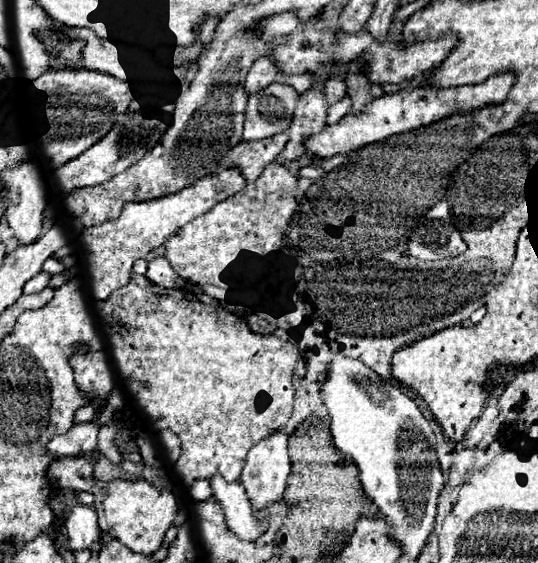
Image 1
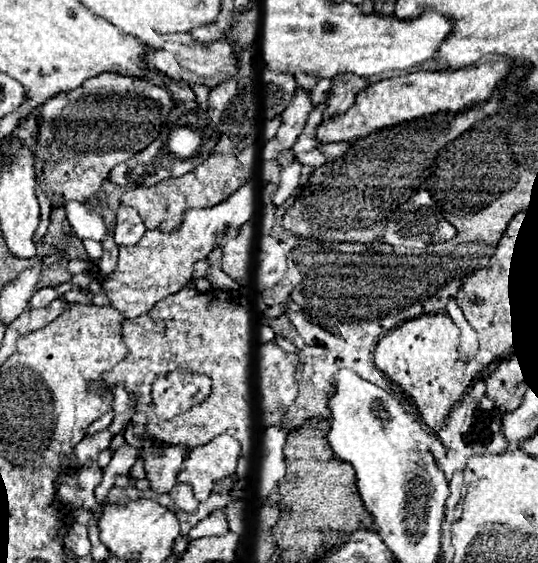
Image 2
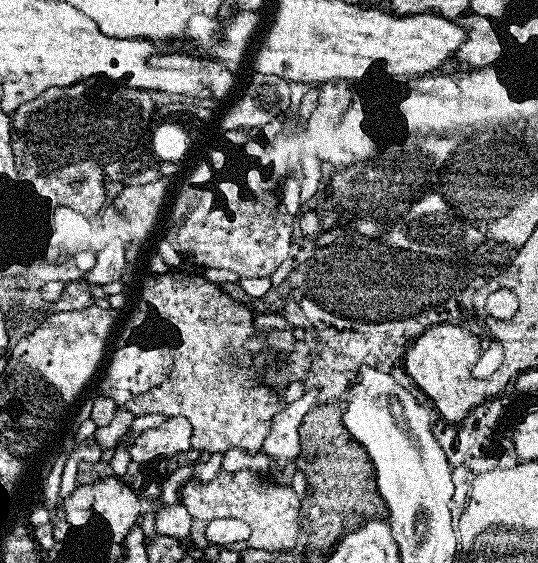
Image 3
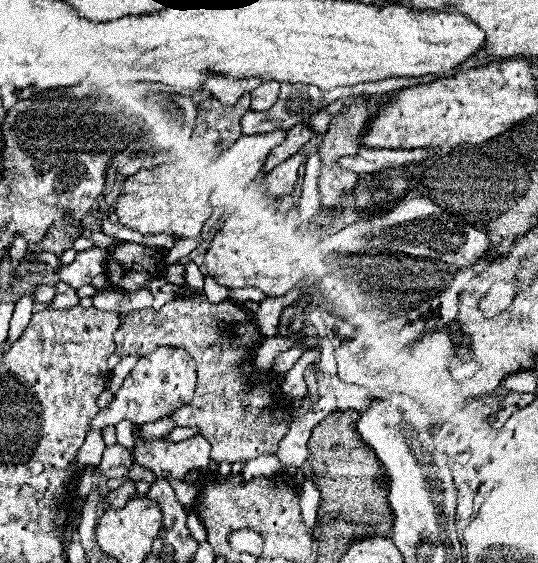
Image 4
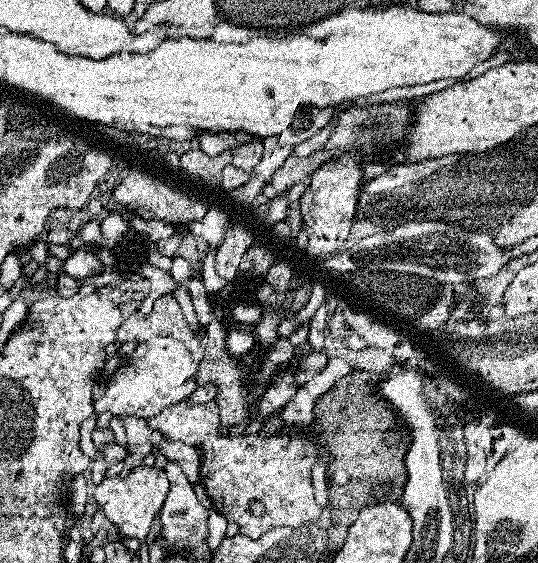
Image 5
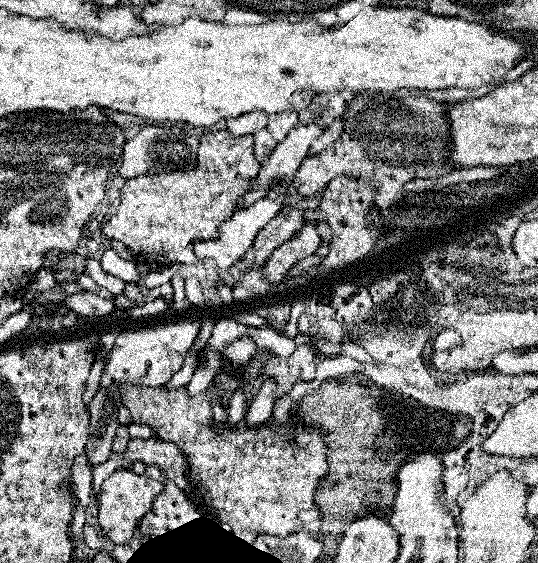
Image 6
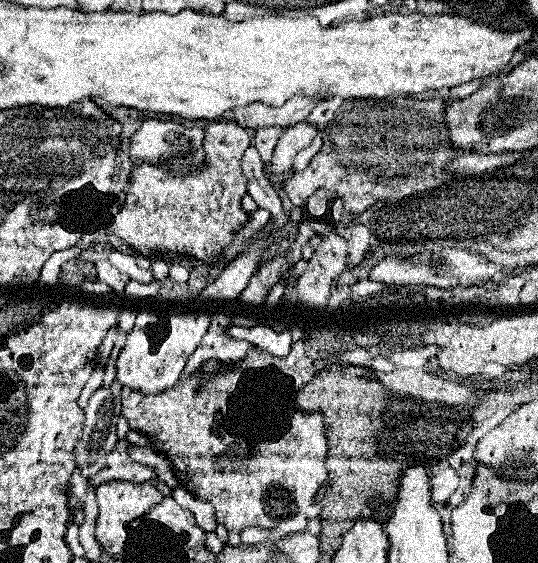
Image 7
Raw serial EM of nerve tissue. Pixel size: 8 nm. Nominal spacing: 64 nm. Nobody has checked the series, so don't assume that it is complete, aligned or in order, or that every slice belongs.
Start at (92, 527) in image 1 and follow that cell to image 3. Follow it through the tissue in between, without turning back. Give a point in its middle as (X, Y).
(37, 516)

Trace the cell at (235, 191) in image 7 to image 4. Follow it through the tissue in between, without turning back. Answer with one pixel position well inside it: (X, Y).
(172, 199)

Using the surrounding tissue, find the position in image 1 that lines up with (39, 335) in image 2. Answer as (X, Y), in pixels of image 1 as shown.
(36, 319)

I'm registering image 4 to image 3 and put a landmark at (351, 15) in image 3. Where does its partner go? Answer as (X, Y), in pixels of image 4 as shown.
(374, 18)

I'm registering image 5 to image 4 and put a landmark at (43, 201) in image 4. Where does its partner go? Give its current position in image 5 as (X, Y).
(41, 186)

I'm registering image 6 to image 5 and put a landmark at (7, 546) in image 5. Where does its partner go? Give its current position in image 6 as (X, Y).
(10, 520)

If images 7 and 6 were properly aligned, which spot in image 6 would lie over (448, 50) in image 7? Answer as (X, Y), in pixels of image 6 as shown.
(460, 51)

